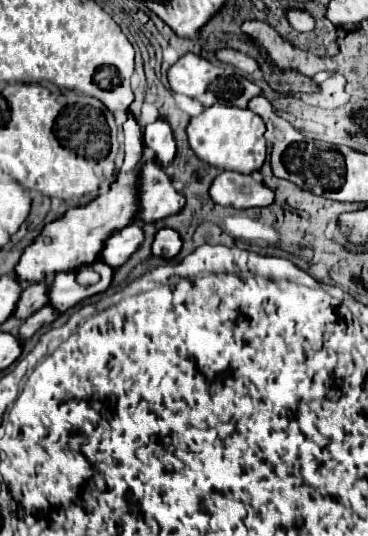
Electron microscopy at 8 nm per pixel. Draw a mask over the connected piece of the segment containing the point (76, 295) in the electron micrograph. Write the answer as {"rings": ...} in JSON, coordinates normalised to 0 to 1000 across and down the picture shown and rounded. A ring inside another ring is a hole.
{"rings":[[[274,485],[258,489],[253,500],[274,511],[274,522],[264,530],[242,530],[242,534],[226,534],[226,530],[209,526],[209,507],[204,504],[149,511],[149,519],[139,526],[139,541],[133,541],[139,571],[149,571],[160,582],[177,582],[177,578],[198,575],[204,567],[285,545],[296,537],[302,522],[307,522],[313,500],[302,500],[296,493],[285,493]],[[177,522],[188,522],[188,526],[177,526]]]}

